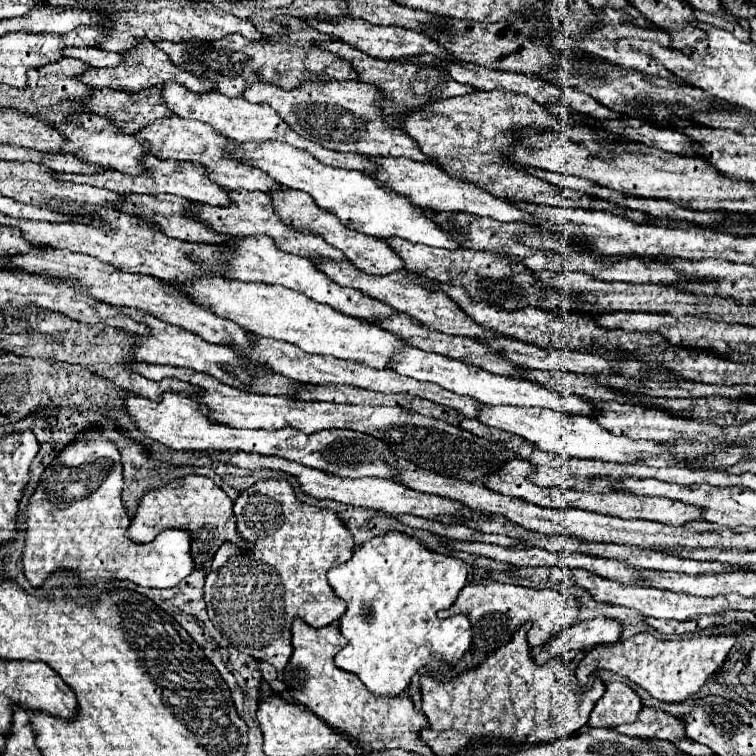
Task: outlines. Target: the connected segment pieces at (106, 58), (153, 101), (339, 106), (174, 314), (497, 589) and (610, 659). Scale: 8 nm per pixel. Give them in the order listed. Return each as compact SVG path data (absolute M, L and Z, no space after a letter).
M66 48L62 50L62 56L82 60L94 68L112 68L112 66L118 66L118 60L120 60L120 54L98 50L98 48Z
M92 88L88 102L82 102L82 106L96 116L112 120L118 130L126 130L126 134L132 134L134 130L142 130L146 122L170 116L160 98L162 96L158 88L146 88L136 94L114 92L108 88Z
M308 80L298 88L286 90L268 82L252 82L242 96L250 102L266 102L276 114L300 136L318 142L320 146L336 152L356 152L366 156L404 156L410 160L428 162L428 158L418 150L418 144L412 138L406 138L398 128L388 126L382 120L382 110L376 102L382 100L380 90L370 90L356 80Z
M32 248L26 254L10 256L8 270L18 270L18 272L42 276L48 280L68 282L78 294L90 294L92 298L108 302L112 306L130 306L130 308L144 310L144 312L160 318L162 322L176 324L188 332L202 336L208 342L214 342L214 344L250 346L248 332L242 330L238 324L224 320L224 318L218 318L216 314L210 314L210 310L202 310L200 306L194 306L188 298L182 298L182 294L164 286L158 278L122 272L116 266L102 262L98 258L92 258L88 254L78 254L78 252L70 252L70 250L54 250L54 248L36 248L36 250Z
M490 582L490 584L466 584L458 594L456 602L452 604L452 608L440 610L438 618L448 618L454 614L468 616L472 624L470 650L476 652L480 658L484 658L494 650L502 648L504 644L508 644L514 632L526 622L532 622L534 628L540 628L540 634L530 636L530 642L528 642L530 648L544 644L548 638L552 638L560 630L574 624L574 618L578 614L578 604L574 598L566 598L558 590L532 590L532 588L514 586L514 584Z
M642 632L630 638L630 642L616 642L616 646L598 646L598 650L588 650L580 662L580 668L586 668L588 674L596 670L620 674L622 678L642 686L660 702L684 702L688 696L700 692L706 680L722 666L734 644L736 636L656 640L650 632Z

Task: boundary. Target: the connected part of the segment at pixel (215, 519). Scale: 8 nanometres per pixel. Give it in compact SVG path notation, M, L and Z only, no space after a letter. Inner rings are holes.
M188 476L176 482L170 482L168 486L162 486L158 490L152 490L142 496L136 516L132 518L130 528L126 530L126 538L138 544L148 544L152 542L162 530L188 530L192 544L192 560L196 568L210 568L212 556L218 552L218 548L224 542L230 542L238 546L240 550L252 550L252 544L244 542L236 534L236 516L232 512L232 502L226 496L222 488L218 488L210 478L206 476Z

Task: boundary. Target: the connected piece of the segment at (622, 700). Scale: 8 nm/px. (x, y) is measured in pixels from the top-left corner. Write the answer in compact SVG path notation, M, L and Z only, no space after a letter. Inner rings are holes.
M612 682L606 686L604 696L594 706L588 726L592 728L614 728L620 724L630 724L642 710L640 698L622 682Z

